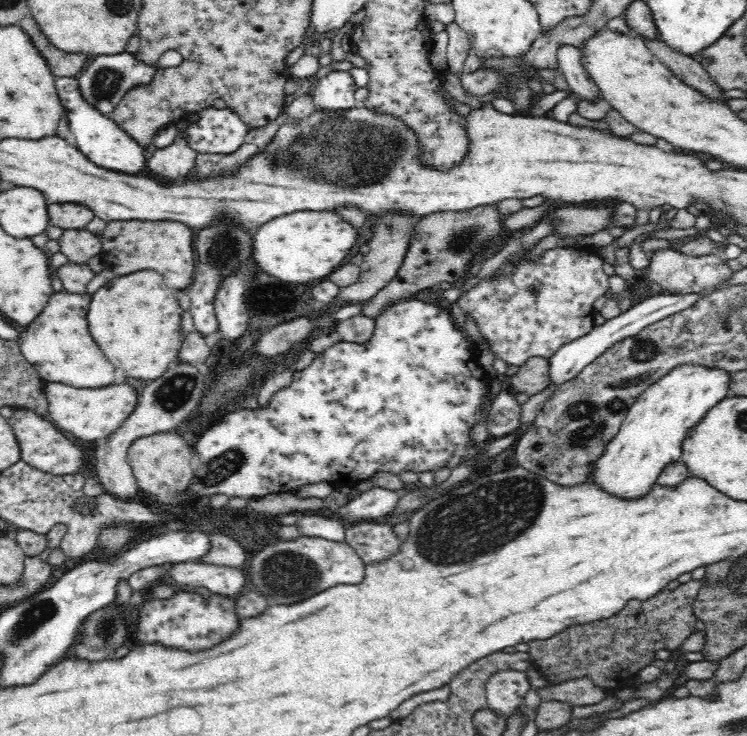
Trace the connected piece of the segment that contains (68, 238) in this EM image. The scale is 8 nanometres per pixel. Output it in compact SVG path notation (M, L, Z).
M65 229L58 239L60 252L76 264L87 263L90 258L96 256L102 248L100 238L90 234L88 230Z

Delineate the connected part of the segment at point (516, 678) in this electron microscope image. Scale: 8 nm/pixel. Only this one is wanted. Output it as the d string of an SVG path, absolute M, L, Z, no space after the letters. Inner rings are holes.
M500 670L486 682L487 708L510 718L523 705L524 696L531 688L525 672Z

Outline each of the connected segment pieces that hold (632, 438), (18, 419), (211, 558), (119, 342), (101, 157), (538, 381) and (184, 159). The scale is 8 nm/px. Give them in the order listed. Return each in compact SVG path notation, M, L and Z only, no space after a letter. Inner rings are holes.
M686 363L675 366L651 384L627 409L620 432L606 444L604 454L592 466L593 474L589 476L588 483L624 498L646 494L652 484L656 484L656 476L662 474L664 467L674 461L680 462L681 442L688 436L688 431L715 404L729 396L730 374L716 367Z
M15 408L13 416L7 422L18 439L20 460L26 461L41 472L52 475L74 475L87 472L84 452L78 448L78 445L71 442L70 438L67 438L62 432L58 432L57 427L48 417L34 413L30 409Z
M224 534L209 535L211 548L200 561L218 566L246 567L246 550L236 541Z
M140 270L136 274L118 276L108 282L108 286L100 288L93 294L92 304L88 310L88 324L90 334L94 336L96 344L102 348L106 358L116 366L122 368L128 376L140 378L146 381L153 381L160 378L168 366L178 360L178 350L182 346L182 334L180 334L180 318L182 310L170 288L164 284L164 278L156 274L154 270Z
M56 77L54 84L62 103L63 116L70 124L72 141L76 146L80 146L80 150L88 156L88 160L92 160L100 168L108 168L124 174L140 174L146 170L146 158L142 145L121 130L110 116L98 112L93 106L87 104L79 90L77 77Z
M541 356L528 358L519 371L510 377L503 377L507 390L512 392L526 392L532 396L542 392L548 386L550 380L550 361Z
M177 121L177 137L166 148L158 148L148 159L148 170L166 180L182 180L194 170L196 154L188 145L186 138L186 122Z

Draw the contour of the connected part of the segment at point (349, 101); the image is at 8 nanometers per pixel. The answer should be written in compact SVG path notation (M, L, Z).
M331 71L318 81L313 93L313 103L317 110L350 110L362 107L354 97L357 86L349 71Z

